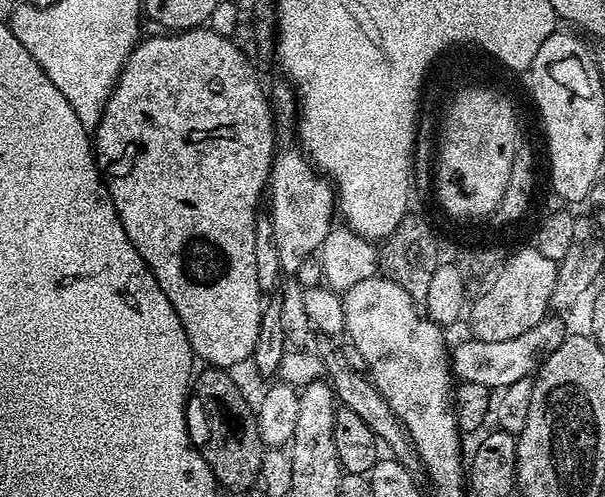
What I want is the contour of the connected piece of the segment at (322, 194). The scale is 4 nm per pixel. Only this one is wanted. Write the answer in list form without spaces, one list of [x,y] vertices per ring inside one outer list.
[[[300,148],[278,152],[273,159],[267,186],[267,213],[273,218],[281,272],[293,275],[299,265],[320,250],[335,228],[335,189],[328,177],[315,168]]]

